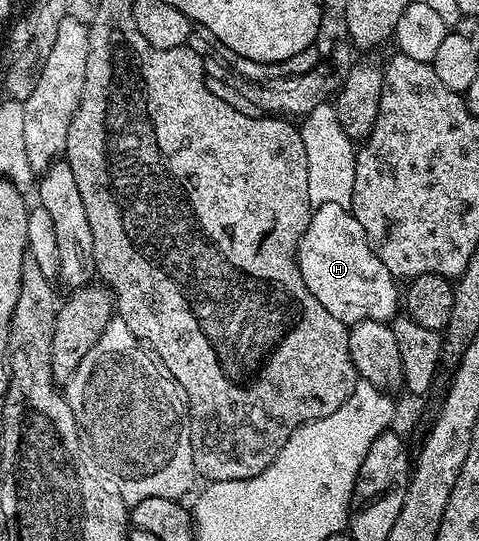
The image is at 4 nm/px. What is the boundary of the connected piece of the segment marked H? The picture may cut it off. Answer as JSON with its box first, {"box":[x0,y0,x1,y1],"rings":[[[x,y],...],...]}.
{"box":[298,204,400,324],"rings":[[[324,204],[311,213],[308,228],[298,242],[298,271],[311,296],[320,300],[320,304],[324,304],[324,308],[328,308],[328,312],[332,312],[336,320],[347,324],[364,320],[389,323],[399,313],[400,290],[394,287],[394,275],[388,272],[388,268],[384,268],[376,252],[372,252],[364,236],[364,228],[360,228],[354,215],[349,209],[337,204]]]}

